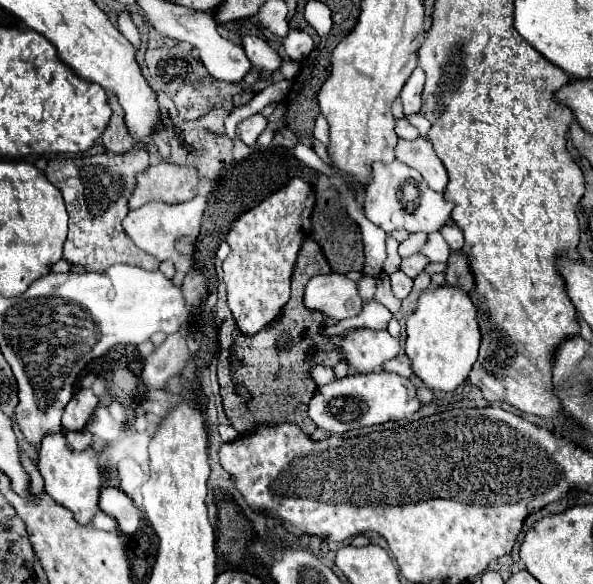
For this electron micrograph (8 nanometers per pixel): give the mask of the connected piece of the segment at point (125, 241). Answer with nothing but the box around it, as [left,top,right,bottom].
[45,149,159,271]

